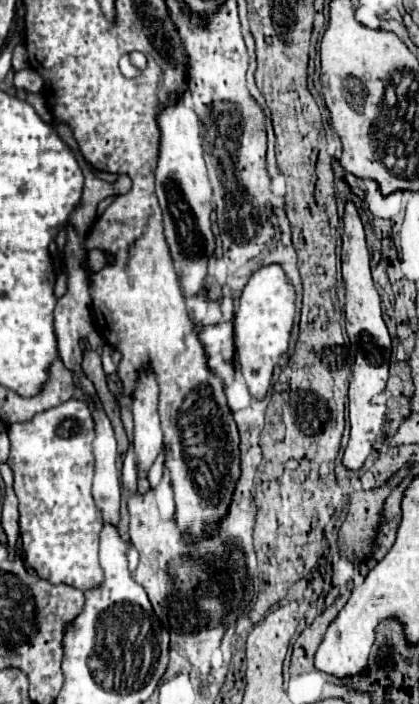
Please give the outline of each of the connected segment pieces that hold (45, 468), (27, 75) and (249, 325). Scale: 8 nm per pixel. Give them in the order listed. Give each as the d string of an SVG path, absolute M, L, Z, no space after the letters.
M67 400L57 408L37 414L29 422L11 424L9 466L15 474L19 498L19 524L27 564L51 584L69 584L79 590L103 582L99 566L101 514L91 496L93 480L93 420L81 400Z
M19 70L15 72L15 88L27 92L41 92L43 78L35 70Z
M279 264L259 268L245 284L237 306L233 324L233 344L235 344L235 364L241 366L247 388L253 398L263 400L271 386L271 376L281 356L289 350L289 338L295 322L295 288L287 282L285 270Z

